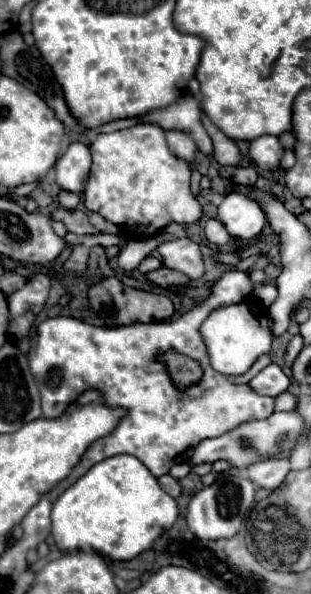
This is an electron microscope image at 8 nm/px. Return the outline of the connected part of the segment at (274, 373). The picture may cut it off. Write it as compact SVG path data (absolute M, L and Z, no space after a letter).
M269 364L265 366L257 376L251 378L249 386L257 392L257 394L263 394L263 396L279 396L281 392L287 390L289 386L289 378L287 374L283 372L281 366L277 364Z

